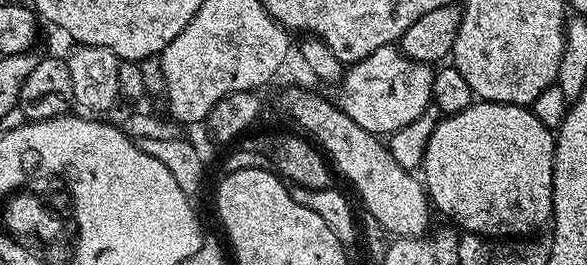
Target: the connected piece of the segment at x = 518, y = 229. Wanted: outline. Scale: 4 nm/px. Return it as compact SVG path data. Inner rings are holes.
M473 102L466 110L444 116L434 134L430 134L422 165L422 183L431 207L449 216L457 229L491 238L524 238L551 221L555 153L553 129L542 126L531 107Z

